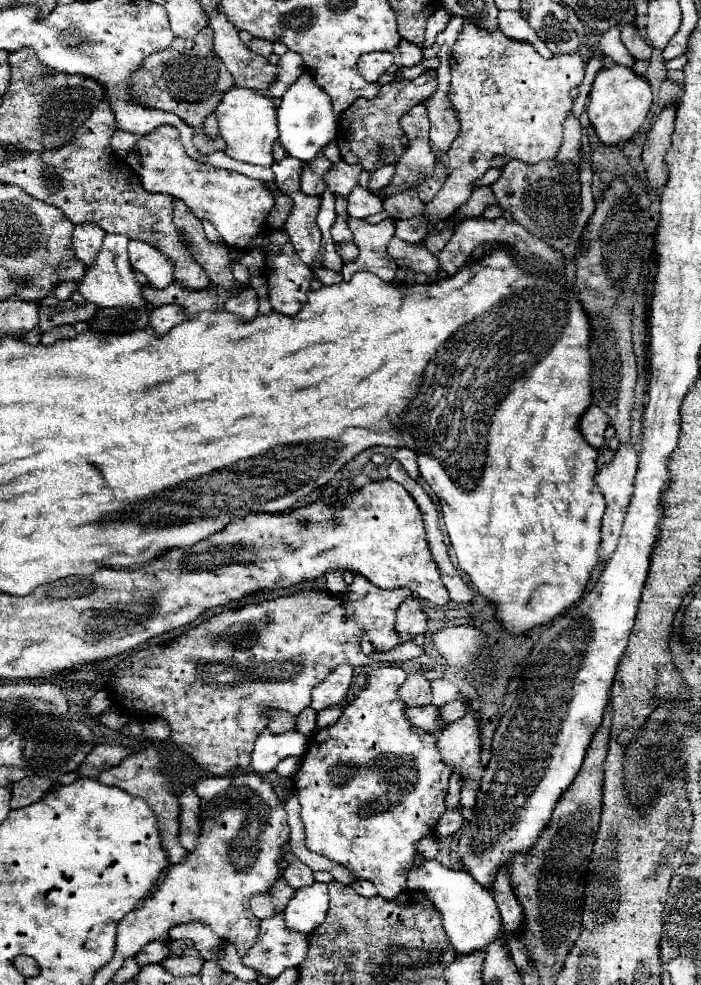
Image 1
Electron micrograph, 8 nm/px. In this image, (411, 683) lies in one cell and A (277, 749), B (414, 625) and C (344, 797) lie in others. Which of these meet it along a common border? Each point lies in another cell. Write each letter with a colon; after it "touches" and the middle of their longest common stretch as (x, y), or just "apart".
A: apart
B: apart
C: touches (399, 688)

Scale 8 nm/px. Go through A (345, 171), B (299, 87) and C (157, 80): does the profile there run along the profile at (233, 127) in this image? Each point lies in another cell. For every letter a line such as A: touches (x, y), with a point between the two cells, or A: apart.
A: apart
B: touches (276, 124)
C: touches (222, 97)

